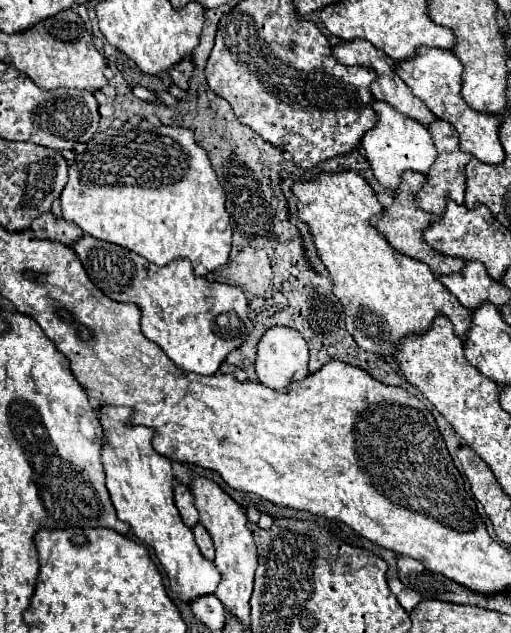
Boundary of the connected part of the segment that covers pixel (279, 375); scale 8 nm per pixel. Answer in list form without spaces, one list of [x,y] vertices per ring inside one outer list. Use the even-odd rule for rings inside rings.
[[[272,326],[262,334],[260,342],[256,344],[254,368],[260,384],[274,390],[284,390],[288,384],[304,380],[308,376],[308,344],[296,330]]]

